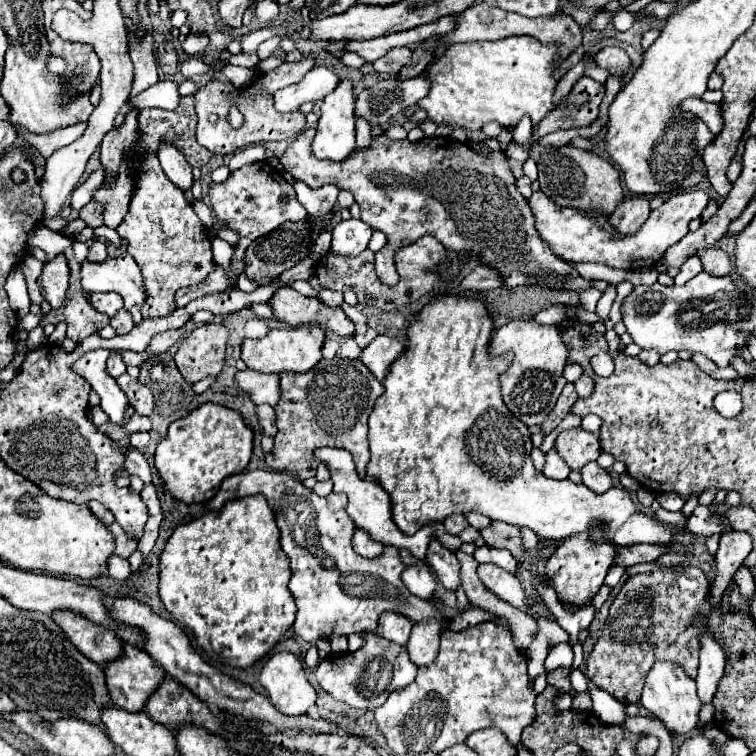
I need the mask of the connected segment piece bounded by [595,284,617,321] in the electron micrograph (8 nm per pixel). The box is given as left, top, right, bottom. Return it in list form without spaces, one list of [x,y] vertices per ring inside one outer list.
[[[609,284],[609,287],[603,292],[595,309],[595,313],[597,313],[597,317],[599,317],[601,321],[607,321],[609,319],[609,313],[616,296],[616,287]]]

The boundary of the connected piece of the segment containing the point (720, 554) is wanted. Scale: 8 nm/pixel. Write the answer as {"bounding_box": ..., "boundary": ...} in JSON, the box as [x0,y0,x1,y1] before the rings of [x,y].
{"bounding_box":[709,531,751,605],"boundary":[[[729,531],[721,535],[717,549],[717,575],[709,585],[709,603],[717,605],[723,591],[733,579],[735,571],[743,565],[745,557],[751,553],[751,535],[745,531]]]}

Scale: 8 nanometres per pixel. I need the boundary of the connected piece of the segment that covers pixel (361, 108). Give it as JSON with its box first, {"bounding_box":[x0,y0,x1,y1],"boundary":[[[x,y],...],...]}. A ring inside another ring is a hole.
{"bounding_box":[355,73,431,125],"boundary":[[[425,73],[405,81],[385,79],[359,93],[355,113],[365,117],[369,123],[381,125],[403,109],[417,105],[417,101],[423,99],[429,89],[431,81]]]}

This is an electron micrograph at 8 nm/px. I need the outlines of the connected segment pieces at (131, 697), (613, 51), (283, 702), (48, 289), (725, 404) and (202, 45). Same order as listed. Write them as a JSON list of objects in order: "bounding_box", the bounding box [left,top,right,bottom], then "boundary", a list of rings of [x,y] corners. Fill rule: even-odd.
[{"bounding_box":[103,647,165,713],"boundary":[[[125,647],[125,659],[103,667],[113,703],[129,713],[145,711],[149,697],[165,679],[165,671],[145,653]]]},{"bounding_box":[595,47,631,77],"boundary":[[[605,47],[595,55],[595,63],[599,67],[605,67],[611,75],[619,75],[623,77],[631,65],[627,53],[619,47]]]},{"bounding_box":[259,653,315,715],"boundary":[[[273,653],[261,669],[259,683],[285,715],[303,715],[315,703],[315,689],[305,677],[303,663],[293,653]]]},{"bounding_box":[39,253,69,309],"boundary":[[[61,253],[53,261],[49,261],[43,267],[43,273],[39,277],[39,285],[43,291],[43,297],[53,309],[59,309],[67,299],[67,287],[69,287],[69,265],[67,257]]]},{"bounding_box":[714,392,743,418],"boundary":[[[721,392],[714,399],[715,409],[717,409],[717,411],[726,418],[738,415],[743,407],[740,394],[738,400],[735,398],[734,393],[733,396],[732,394],[730,395],[731,396],[728,396],[728,392]]]},{"bounding_box":[183,35,209,57],"boundary":[[[187,35],[187,39],[183,41],[183,51],[189,55],[189,57],[201,57],[205,53],[209,45],[209,39],[205,35]]]}]

